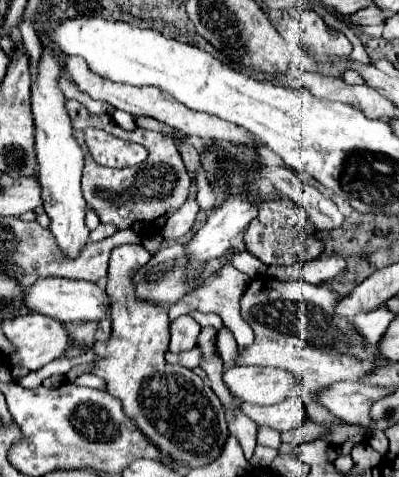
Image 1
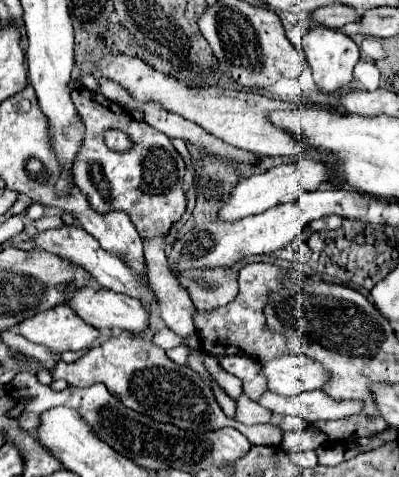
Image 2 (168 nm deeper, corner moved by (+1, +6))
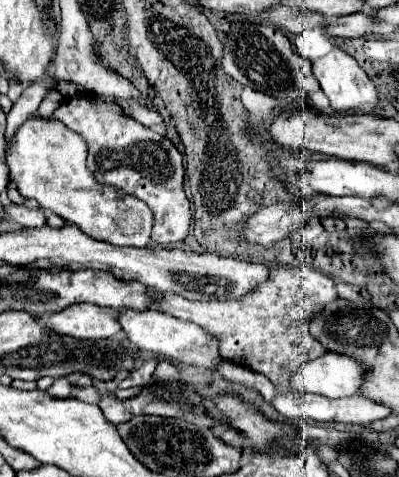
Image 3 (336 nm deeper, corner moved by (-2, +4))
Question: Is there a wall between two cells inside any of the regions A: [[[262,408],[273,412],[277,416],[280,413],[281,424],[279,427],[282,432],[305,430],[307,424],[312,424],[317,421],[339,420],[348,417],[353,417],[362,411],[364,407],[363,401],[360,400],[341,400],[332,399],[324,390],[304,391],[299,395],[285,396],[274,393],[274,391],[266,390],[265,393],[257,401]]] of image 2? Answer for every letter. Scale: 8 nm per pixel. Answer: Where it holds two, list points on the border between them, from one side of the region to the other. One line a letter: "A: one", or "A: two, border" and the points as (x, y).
A: two, border (280, 417), (295, 414), (307, 423)

